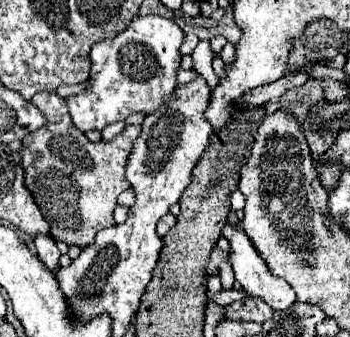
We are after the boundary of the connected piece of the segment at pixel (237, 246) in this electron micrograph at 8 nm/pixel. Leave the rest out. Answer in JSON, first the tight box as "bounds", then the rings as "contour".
{"bounds":[222,224,296,310],"contour":[[[230,224],[224,226],[222,234],[230,240],[230,262],[232,262],[232,268],[234,268],[234,274],[236,274],[236,280],[244,286],[244,290],[260,300],[264,300],[272,310],[288,310],[294,302],[296,302],[296,294],[294,290],[290,290],[288,282],[282,280],[282,278],[276,278],[270,274],[270,270],[266,268],[266,262],[260,258],[260,254],[254,250],[250,238],[244,234],[244,230],[238,230]]]}

